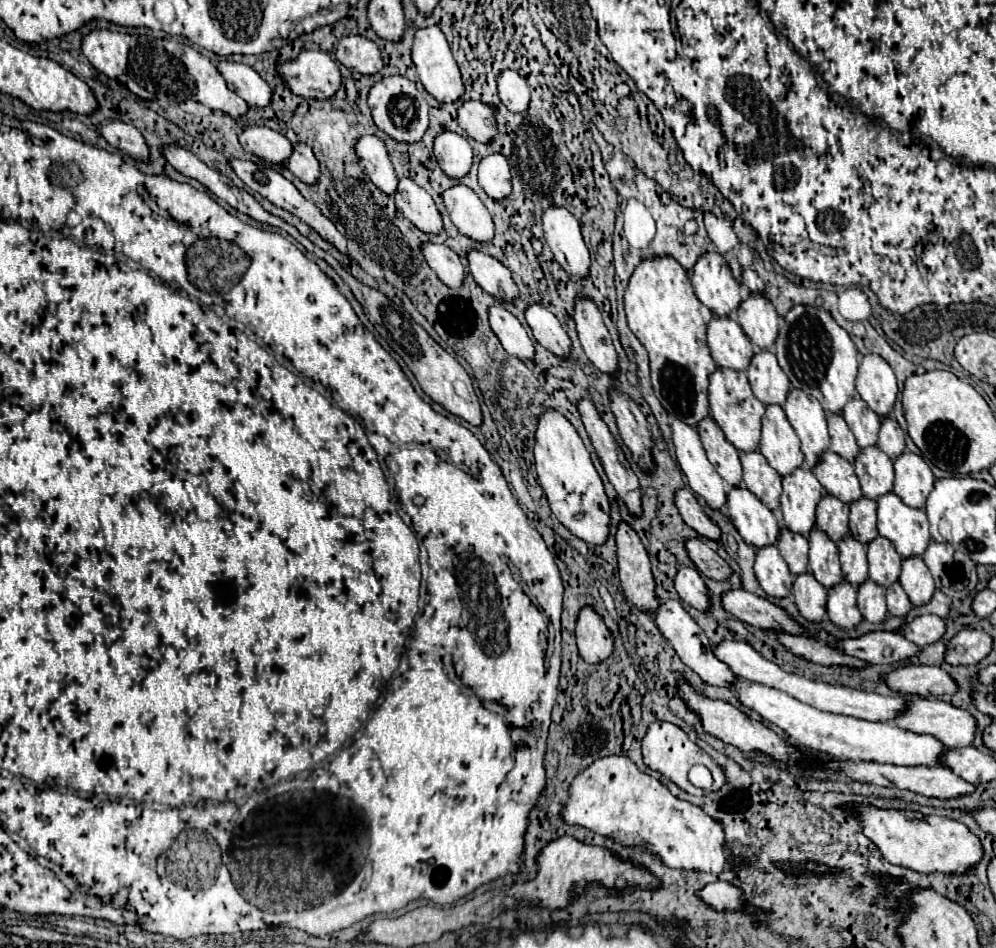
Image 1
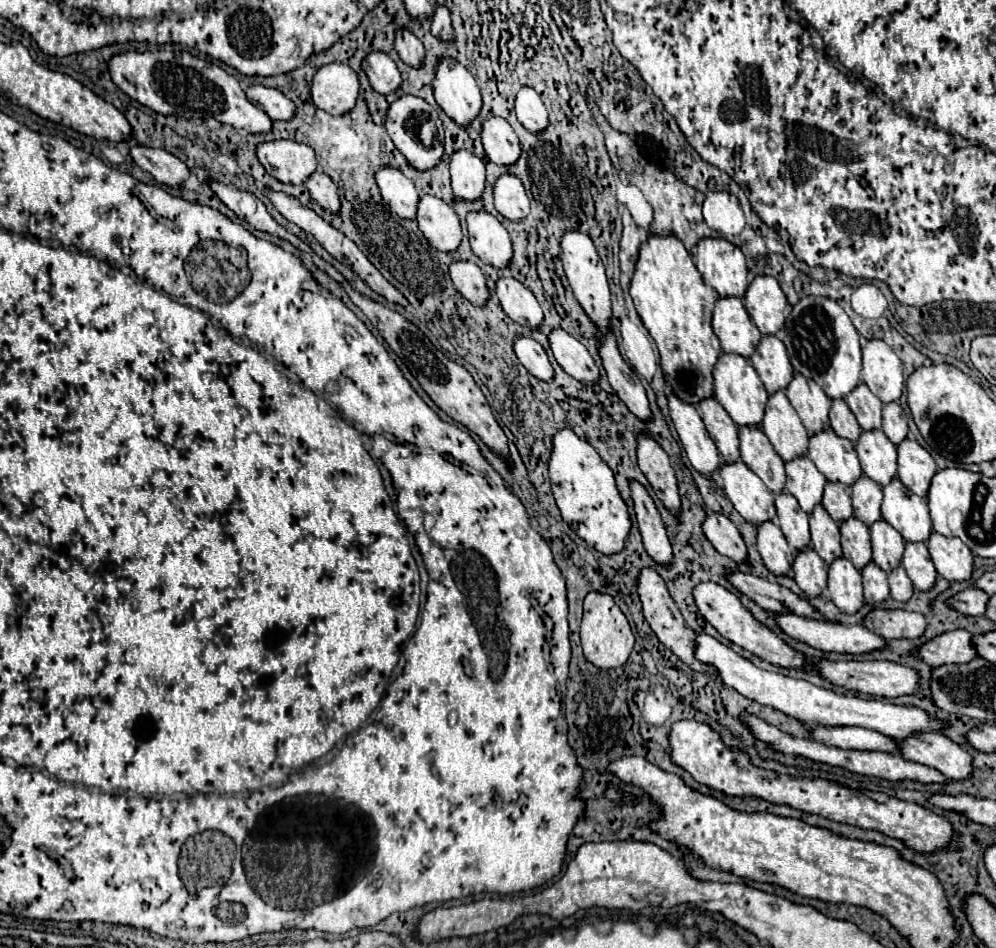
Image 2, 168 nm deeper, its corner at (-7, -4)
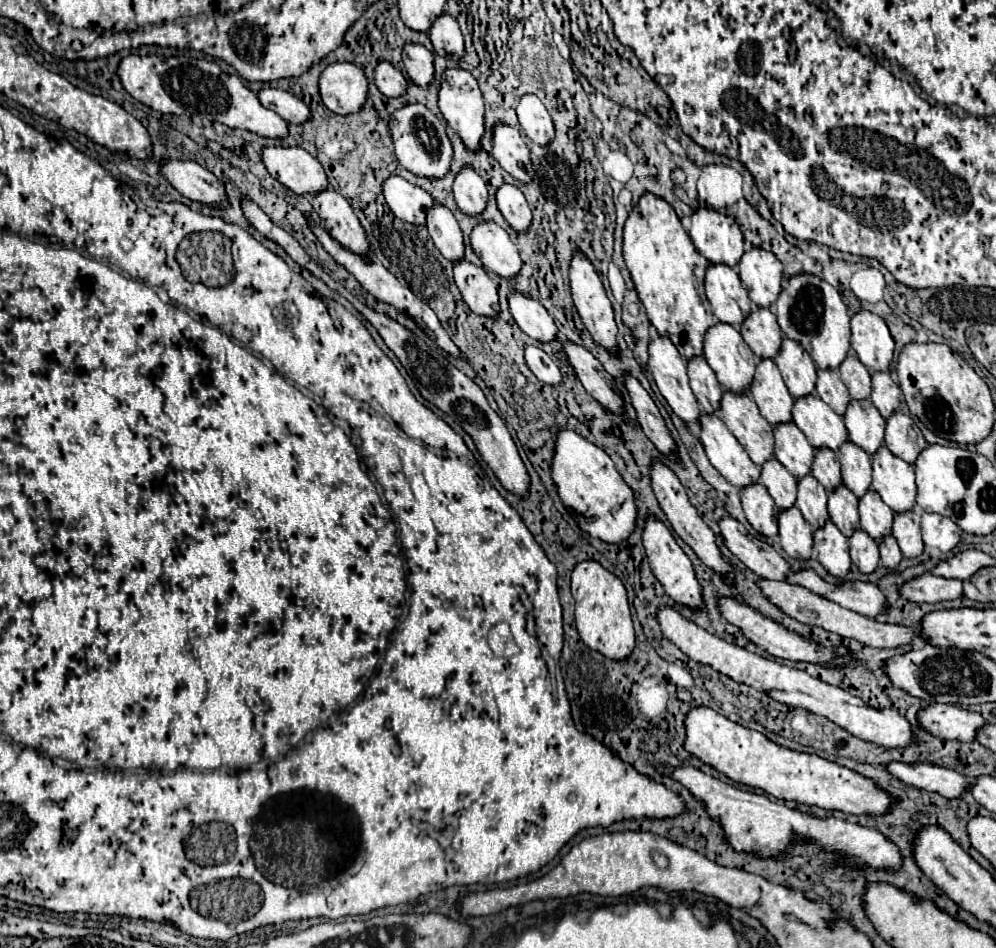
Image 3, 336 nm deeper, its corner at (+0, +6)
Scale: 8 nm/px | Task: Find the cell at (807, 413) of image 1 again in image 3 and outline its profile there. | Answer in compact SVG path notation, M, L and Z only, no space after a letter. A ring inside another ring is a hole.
M784 338L778 356L774 358L782 378L794 398L814 394L816 388L816 364L810 354L792 338Z

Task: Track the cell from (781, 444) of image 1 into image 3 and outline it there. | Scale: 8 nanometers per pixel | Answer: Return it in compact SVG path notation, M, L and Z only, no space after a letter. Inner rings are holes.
M762 358L758 362L754 380L750 384L750 394L770 424L792 420L794 398L790 396L774 360Z

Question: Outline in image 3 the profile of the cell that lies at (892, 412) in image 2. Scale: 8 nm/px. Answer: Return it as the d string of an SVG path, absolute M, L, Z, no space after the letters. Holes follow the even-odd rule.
M874 372L872 374L870 398L884 418L888 418L888 414L898 410L898 406L900 406L898 396L900 396L900 386L894 382L890 372Z

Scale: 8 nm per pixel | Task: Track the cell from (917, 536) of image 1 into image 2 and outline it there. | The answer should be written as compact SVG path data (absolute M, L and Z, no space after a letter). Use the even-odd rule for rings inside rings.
M899 478L883 488L881 514L905 542L927 542L933 532L927 500L909 492Z

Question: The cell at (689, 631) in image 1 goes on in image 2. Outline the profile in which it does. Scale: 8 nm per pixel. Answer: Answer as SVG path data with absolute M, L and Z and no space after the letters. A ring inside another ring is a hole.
M697 632L695 636L695 658L703 664L709 664L717 670L717 678L721 680L723 686L733 688L741 696L755 700L759 704L765 704L769 708L781 710L797 720L815 720L815 724L851 724L851 726L861 726L861 728L871 728L877 732L883 732L891 738L905 740L911 736L919 736L925 732L941 732L945 730L947 722L931 716L929 712L917 708L917 706L897 706L891 702L881 702L881 700L863 700L853 694L837 694L833 690L817 688L807 680L795 680L783 674L767 672L763 668L757 668L749 660L741 658L735 654L729 646L721 644L713 636L705 632Z

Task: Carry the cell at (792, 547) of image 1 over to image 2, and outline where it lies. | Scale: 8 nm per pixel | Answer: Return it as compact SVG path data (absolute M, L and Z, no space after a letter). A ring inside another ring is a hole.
M785 492L775 496L775 506L777 506L779 526L785 534L787 544L793 546L795 552L807 550L811 546L809 516L799 508L797 500L791 494L785 494Z

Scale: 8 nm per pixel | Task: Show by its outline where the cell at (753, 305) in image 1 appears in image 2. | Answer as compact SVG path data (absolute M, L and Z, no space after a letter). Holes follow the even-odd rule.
M757 276L745 292L745 308L763 336L775 336L785 324L787 300L771 276Z

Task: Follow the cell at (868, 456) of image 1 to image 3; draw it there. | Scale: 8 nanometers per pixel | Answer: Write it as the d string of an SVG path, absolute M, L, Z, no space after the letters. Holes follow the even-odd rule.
M870 398L850 400L844 414L844 424L848 428L850 440L864 448L868 454L874 454L882 446L886 420L870 402Z

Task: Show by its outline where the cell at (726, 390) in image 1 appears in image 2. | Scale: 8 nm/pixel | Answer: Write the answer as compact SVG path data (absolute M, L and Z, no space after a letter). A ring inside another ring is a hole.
M721 354L719 362L715 364L713 370L713 378L715 378L715 400L725 408L725 412L731 416L731 420L743 428L743 426L759 426L759 422L765 416L765 406L767 406L767 392L755 372L755 368L751 366L749 360L745 360L743 356L735 356L735 354Z

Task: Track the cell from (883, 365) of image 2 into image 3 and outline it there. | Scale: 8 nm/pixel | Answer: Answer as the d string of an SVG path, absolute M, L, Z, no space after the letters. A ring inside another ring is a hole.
M860 310L850 318L852 326L852 350L860 358L860 362L870 372L882 372L890 368L894 354L894 340L886 322L868 310Z

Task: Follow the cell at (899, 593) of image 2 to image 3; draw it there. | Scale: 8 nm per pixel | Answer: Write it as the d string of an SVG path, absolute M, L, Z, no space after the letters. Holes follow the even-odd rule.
M884 536L880 538L880 562L886 566L886 568L898 568L900 560L902 560L902 552L900 552L900 546L896 542L894 536Z

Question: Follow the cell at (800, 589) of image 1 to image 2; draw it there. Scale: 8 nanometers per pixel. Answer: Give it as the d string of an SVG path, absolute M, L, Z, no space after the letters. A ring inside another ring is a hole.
M805 550L795 556L793 562L793 580L803 590L807 598L817 598L827 588L827 570L829 566L817 556L815 550Z

